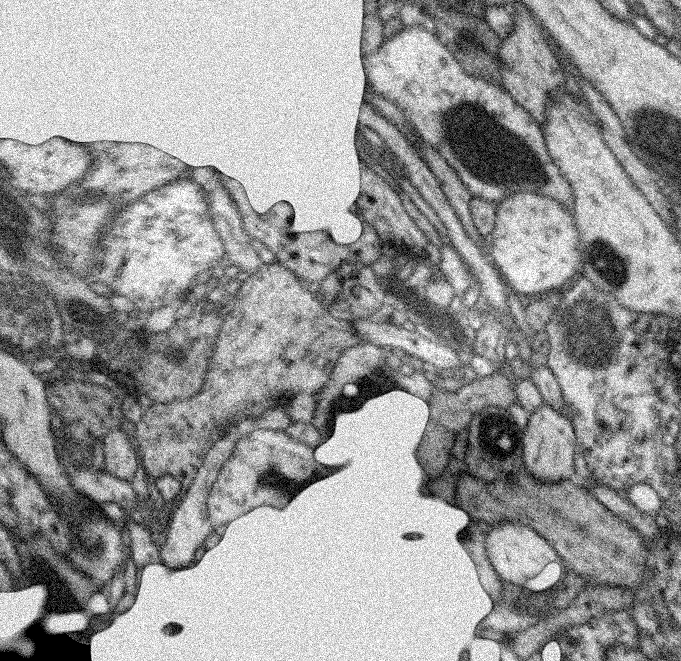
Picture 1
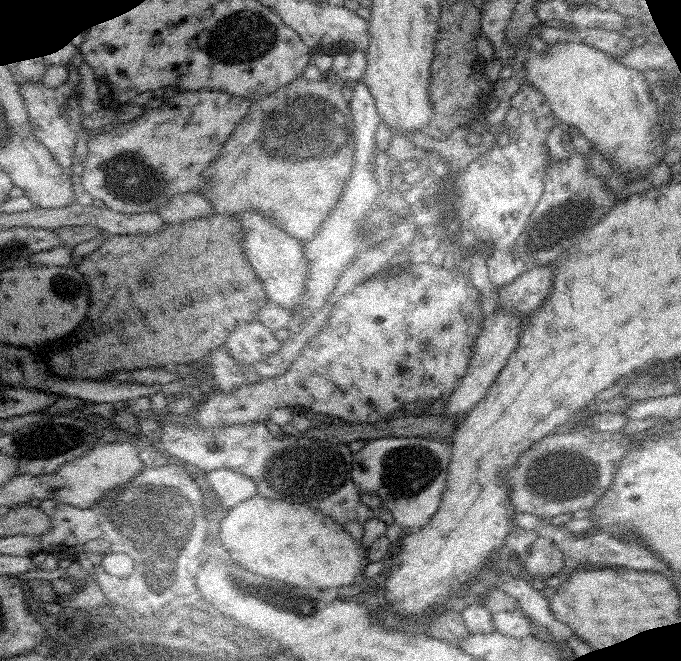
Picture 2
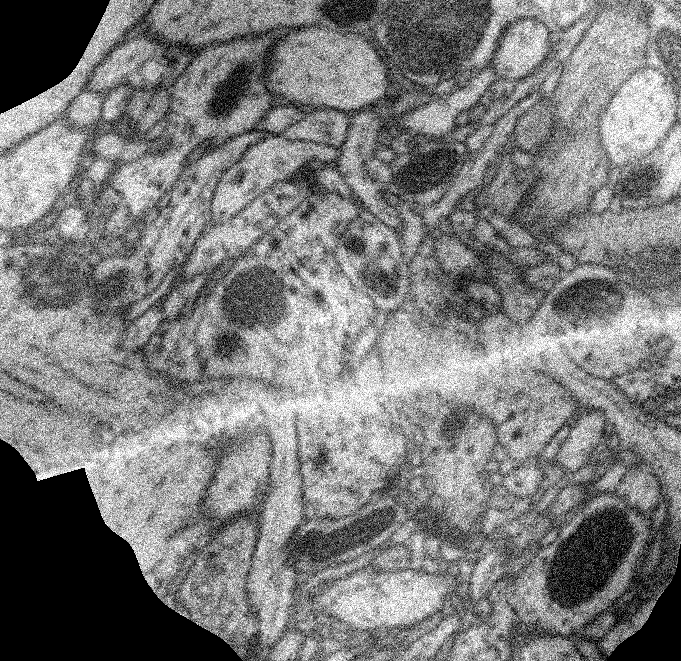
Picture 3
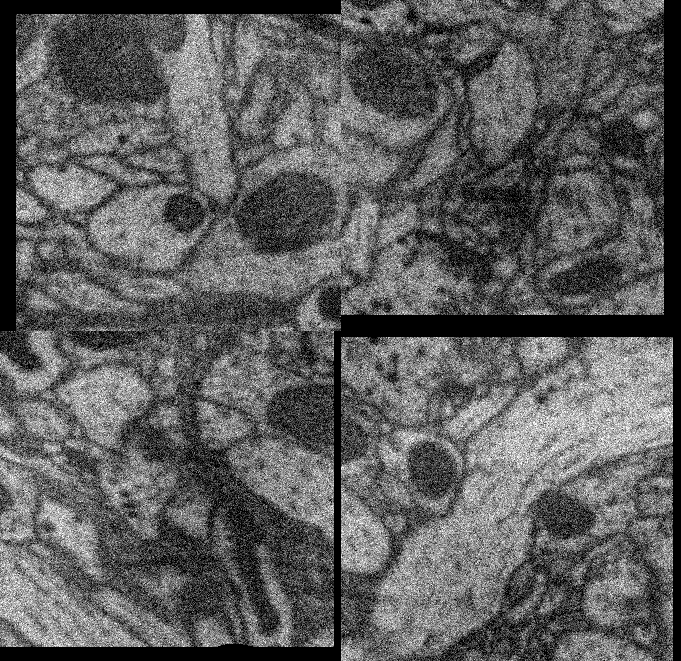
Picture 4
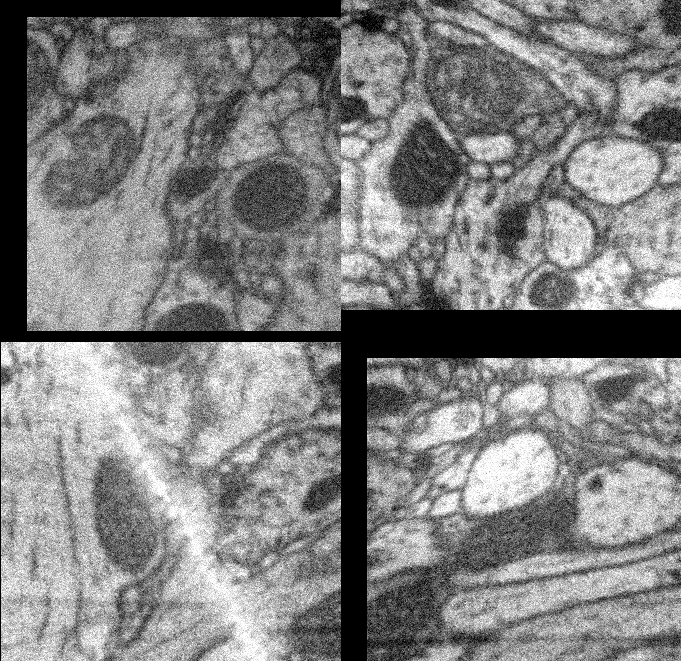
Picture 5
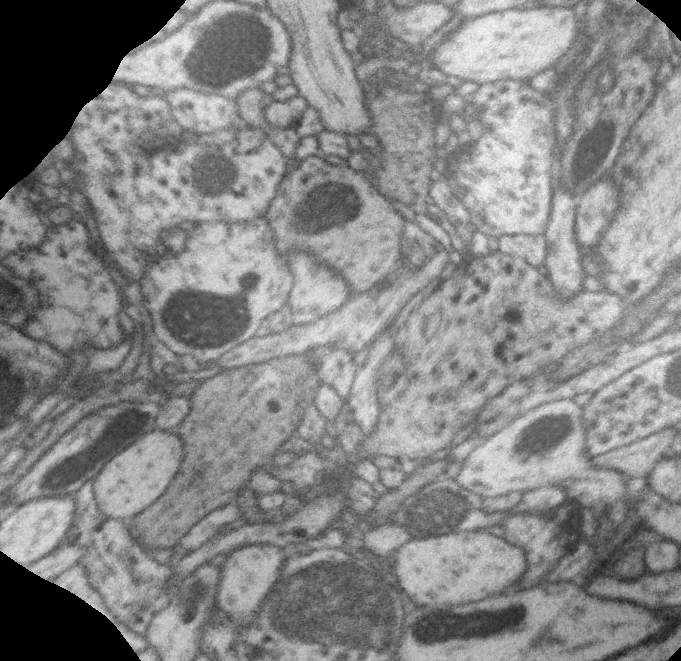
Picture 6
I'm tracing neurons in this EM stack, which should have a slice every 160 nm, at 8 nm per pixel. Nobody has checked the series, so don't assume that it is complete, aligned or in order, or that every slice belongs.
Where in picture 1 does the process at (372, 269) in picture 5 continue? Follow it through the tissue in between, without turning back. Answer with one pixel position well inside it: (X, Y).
(388, 334)

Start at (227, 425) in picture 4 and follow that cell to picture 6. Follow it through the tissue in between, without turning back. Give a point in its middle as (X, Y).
(383, 540)

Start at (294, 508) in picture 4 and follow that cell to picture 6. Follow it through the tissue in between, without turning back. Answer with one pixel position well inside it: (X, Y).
(455, 568)

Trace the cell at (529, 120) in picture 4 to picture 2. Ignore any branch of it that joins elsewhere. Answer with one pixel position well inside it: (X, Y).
(403, 30)

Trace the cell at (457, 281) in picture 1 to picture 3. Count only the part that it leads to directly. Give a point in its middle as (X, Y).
(272, 161)

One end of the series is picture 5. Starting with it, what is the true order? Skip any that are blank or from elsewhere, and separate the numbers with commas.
5, 1, 3, 6, 2, 4

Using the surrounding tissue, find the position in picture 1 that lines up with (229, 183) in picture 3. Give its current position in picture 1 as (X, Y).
(400, 148)

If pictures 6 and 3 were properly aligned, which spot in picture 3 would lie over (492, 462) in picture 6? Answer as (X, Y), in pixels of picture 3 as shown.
(265, 167)

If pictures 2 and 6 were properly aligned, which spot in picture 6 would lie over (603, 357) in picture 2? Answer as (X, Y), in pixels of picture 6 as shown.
(664, 270)

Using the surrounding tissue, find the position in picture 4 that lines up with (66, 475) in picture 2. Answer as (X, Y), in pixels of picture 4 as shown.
(71, 370)

